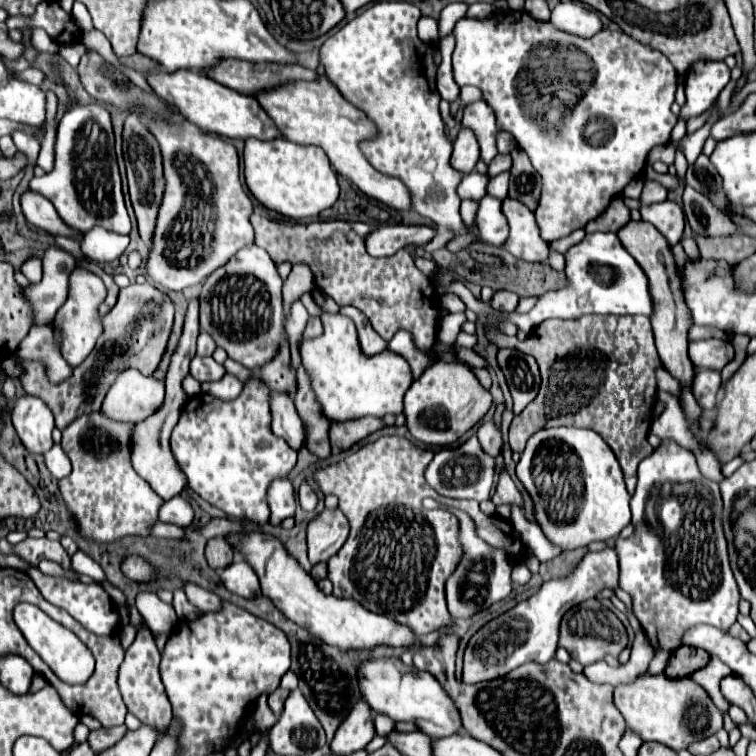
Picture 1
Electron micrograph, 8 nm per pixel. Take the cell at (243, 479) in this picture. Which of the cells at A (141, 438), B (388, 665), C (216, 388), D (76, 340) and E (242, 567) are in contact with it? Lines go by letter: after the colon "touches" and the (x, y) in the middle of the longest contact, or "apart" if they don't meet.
A: touches (170, 446)
B: apart
C: touches (222, 398)
D: apart
E: apart

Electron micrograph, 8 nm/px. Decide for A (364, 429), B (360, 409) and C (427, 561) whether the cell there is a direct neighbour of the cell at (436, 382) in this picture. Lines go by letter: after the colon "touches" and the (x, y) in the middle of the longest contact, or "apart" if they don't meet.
A: apart
B: touches (404, 395)
C: touches (422, 444)

